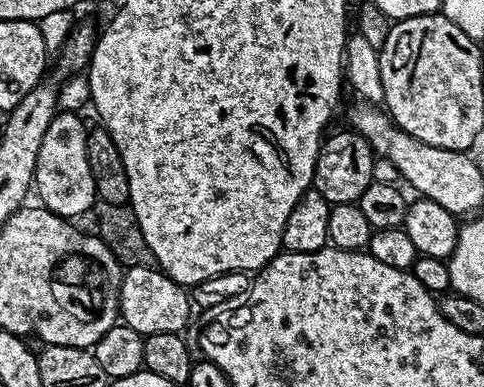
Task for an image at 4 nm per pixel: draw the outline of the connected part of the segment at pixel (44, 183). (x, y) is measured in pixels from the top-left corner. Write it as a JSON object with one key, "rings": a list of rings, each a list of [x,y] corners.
{"rings":[[[60,112],[48,124],[48,132],[44,132],[44,141],[40,143],[40,156],[36,156],[34,169],[34,186],[40,197],[41,205],[59,214],[67,220],[78,220],[81,214],[95,209],[96,195],[94,177],[88,164],[88,126],[78,119],[74,112]]]}

